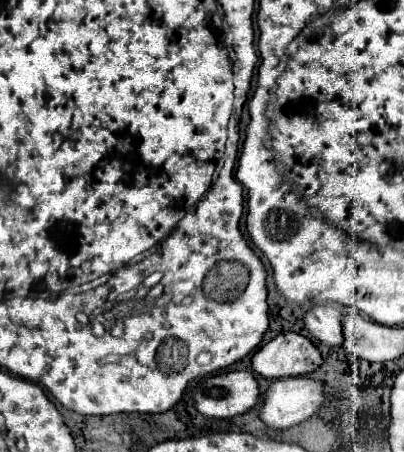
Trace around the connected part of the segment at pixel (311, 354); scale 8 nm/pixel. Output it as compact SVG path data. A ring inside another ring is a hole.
M285 332L261 346L251 362L253 370L265 378L287 378L315 372L323 364L323 356L309 338Z

